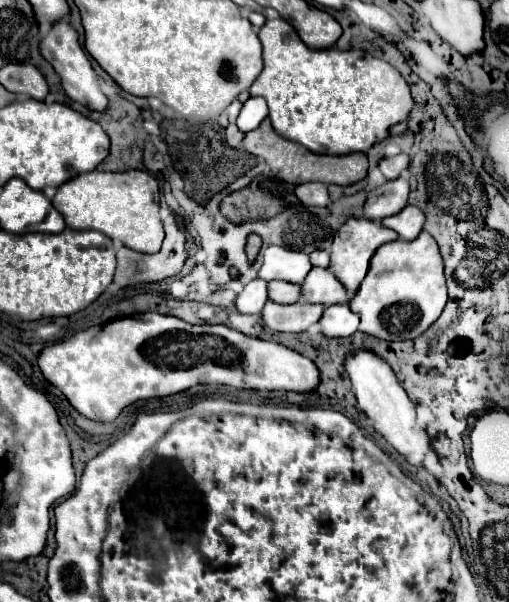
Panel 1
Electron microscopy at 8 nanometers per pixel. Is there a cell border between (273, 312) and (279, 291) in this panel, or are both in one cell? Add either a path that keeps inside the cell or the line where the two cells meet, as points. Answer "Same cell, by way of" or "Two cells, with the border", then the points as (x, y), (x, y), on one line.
Two cells, with the border (269, 300), (286, 305), (289, 305), (290, 303), (299, 302)

